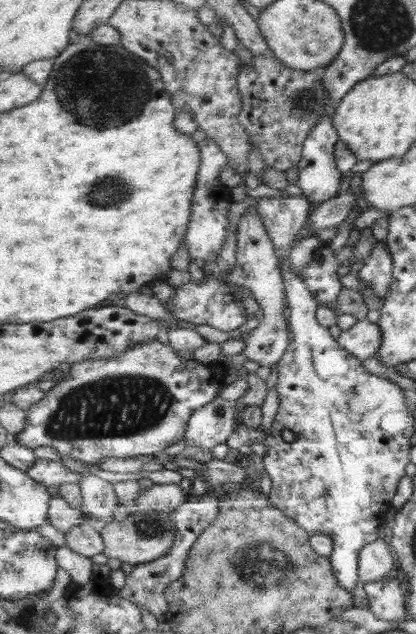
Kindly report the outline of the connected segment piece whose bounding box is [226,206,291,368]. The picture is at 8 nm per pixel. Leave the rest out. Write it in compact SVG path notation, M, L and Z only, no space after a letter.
M257 206L249 208L245 214L240 217L240 222L236 227L236 266L230 275L227 275L228 284L234 286L237 290L243 287L249 288L257 301L261 304L261 310L259 313L263 313L259 318L261 323L257 328L253 329L248 336L244 338L246 342L246 348L241 352L244 354L247 360L257 361L259 364L267 367L273 367L279 361L282 360L283 355L289 350L291 343L289 319L285 318L285 299L286 299L286 287L284 284L284 277L282 276L282 268L278 258L278 254L275 250L275 244L271 240L271 236L267 234L267 228L263 226L263 220L259 218L257 214Z

